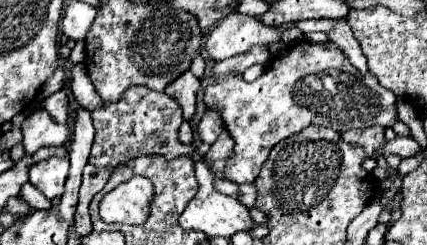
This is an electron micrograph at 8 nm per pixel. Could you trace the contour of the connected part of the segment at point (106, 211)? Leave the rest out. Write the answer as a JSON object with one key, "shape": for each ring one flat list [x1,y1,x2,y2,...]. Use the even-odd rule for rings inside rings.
{"shape":[[131,177,107,193,99,207,99,215,107,223,141,225,149,215,153,185,145,177]]}

